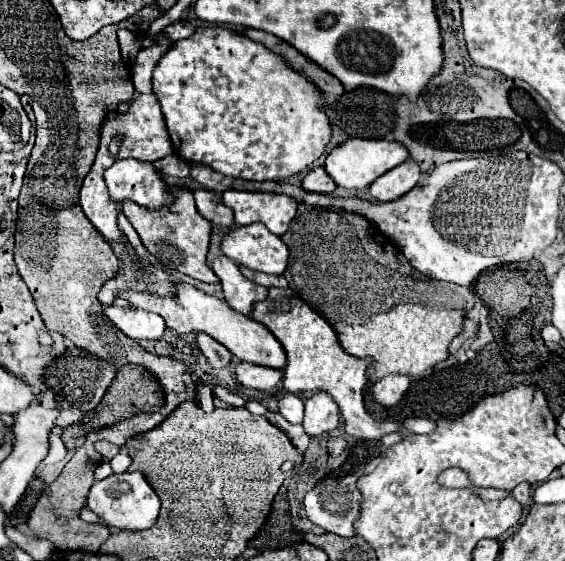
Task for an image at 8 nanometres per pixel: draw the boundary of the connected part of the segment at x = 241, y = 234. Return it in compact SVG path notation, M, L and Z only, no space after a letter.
M262 224L236 226L222 240L224 256L264 274L282 274L288 264L286 244Z

